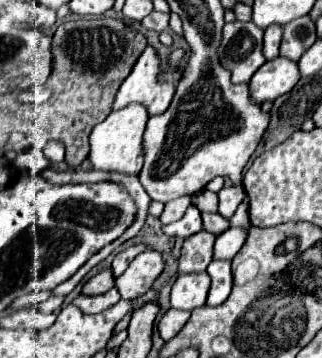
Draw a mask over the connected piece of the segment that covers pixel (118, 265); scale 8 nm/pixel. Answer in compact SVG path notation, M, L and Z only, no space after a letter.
M141 242L141 244L133 244L133 246L129 246L129 248L121 250L121 252L115 256L113 264L111 264L115 278L123 274L123 270L129 266L129 262L131 262L131 260L133 260L137 254L141 254L141 252L147 252L147 250L151 250L151 246L149 246L149 244L143 244L143 242Z

